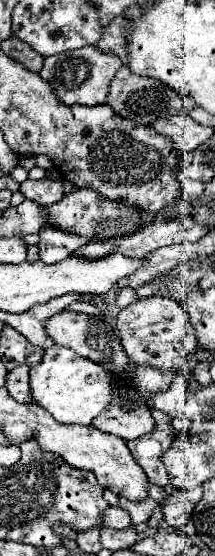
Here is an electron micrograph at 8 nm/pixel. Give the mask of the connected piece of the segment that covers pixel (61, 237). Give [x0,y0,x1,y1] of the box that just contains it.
[39,227,91,263]

